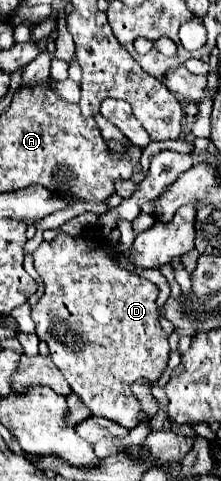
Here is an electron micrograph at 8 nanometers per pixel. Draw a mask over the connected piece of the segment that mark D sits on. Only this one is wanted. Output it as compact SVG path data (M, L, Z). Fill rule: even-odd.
M97 225L85 229L81 235L59 233L53 241L43 241L35 251L35 271L43 279L45 291L37 305L31 309L35 319L35 333L41 341L47 343L53 363L65 375L71 389L81 397L81 401L91 409L95 417L111 419L127 429L133 429L141 423L141 403L131 393L133 379L145 377L149 385L161 377L169 361L169 341L159 325L159 307L157 297L161 289L121 267L115 255L105 253L99 245Z

